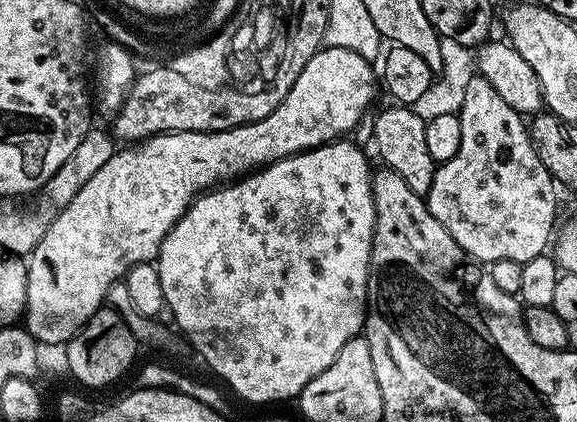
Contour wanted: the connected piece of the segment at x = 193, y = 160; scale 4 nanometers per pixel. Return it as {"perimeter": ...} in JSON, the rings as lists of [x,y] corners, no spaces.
{"perimeter":[[[323,46],[308,61],[308,65],[304,66],[304,70],[300,72],[300,77],[296,78],[296,83],[292,85],[292,89],[288,89],[288,95],[284,97],[284,101],[273,109],[268,117],[264,117],[258,123],[244,124],[236,128],[230,128],[227,131],[216,132],[165,132],[162,135],[151,135],[148,139],[135,142],[133,145],[126,145],[123,149],[115,150],[112,161],[106,161],[96,173],[89,177],[87,183],[72,199],[68,202],[66,208],[58,212],[58,215],[48,225],[47,231],[40,238],[39,244],[36,245],[34,251],[28,256],[26,265],[26,276],[28,277],[28,289],[26,290],[26,309],[24,312],[24,326],[34,342],[39,345],[45,343],[59,343],[65,345],[81,331],[83,325],[87,323],[91,317],[106,303],[106,294],[112,284],[119,282],[126,276],[137,263],[148,263],[157,260],[158,250],[164,241],[164,237],[176,225],[176,221],[180,221],[180,217],[184,217],[184,213],[190,208],[195,198],[219,185],[225,185],[235,179],[242,178],[252,171],[259,170],[268,166],[269,163],[275,163],[281,159],[287,159],[290,155],[298,155],[301,151],[310,151],[314,147],[319,147],[325,143],[333,143],[343,137],[349,136],[350,130],[361,121],[366,115],[366,110],[370,107],[370,102],[374,99],[374,94],[380,91],[380,83],[376,78],[376,71],[372,68],[371,60],[360,57],[360,53],[356,53],[352,49],[340,49],[339,47]]]}

